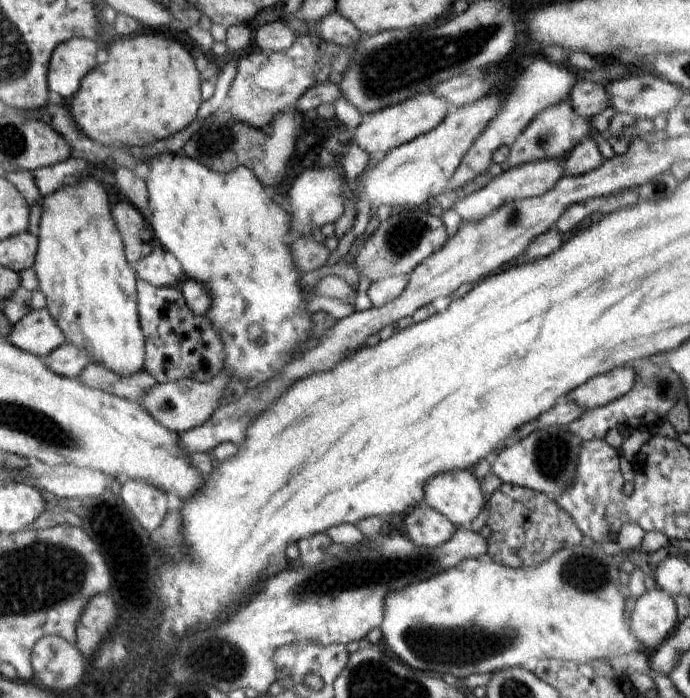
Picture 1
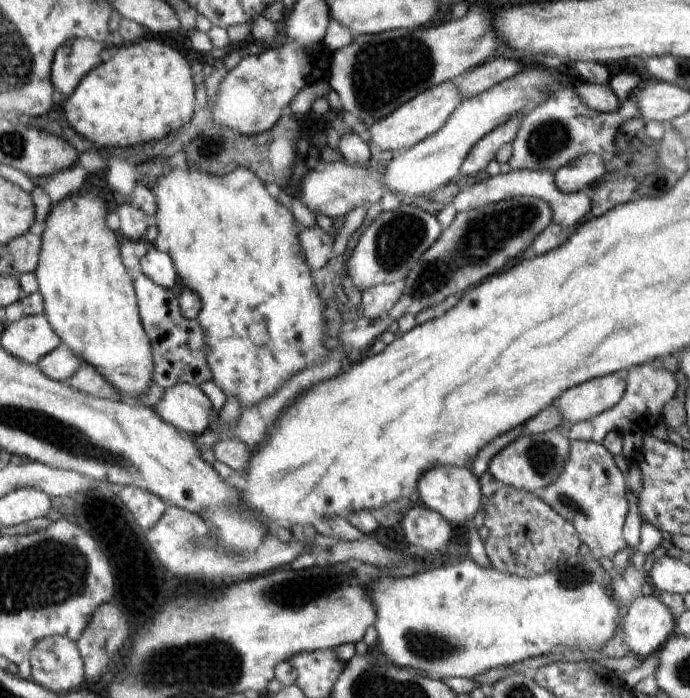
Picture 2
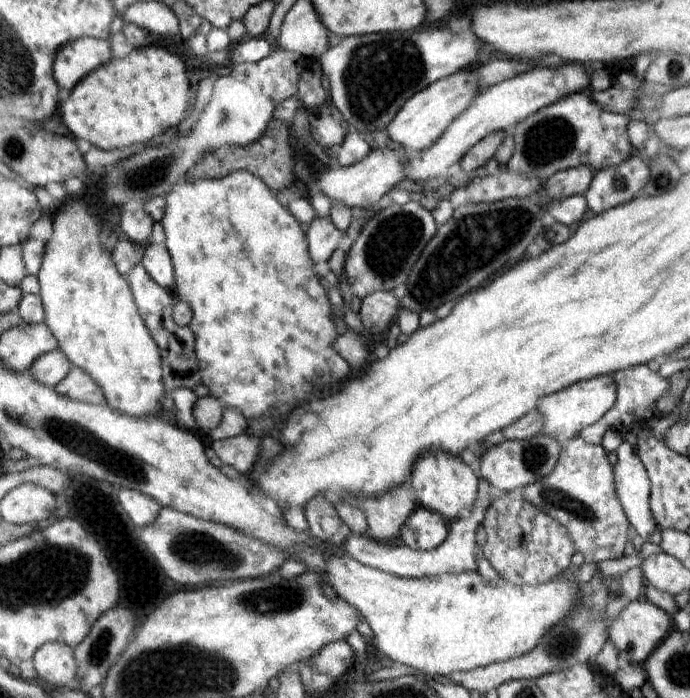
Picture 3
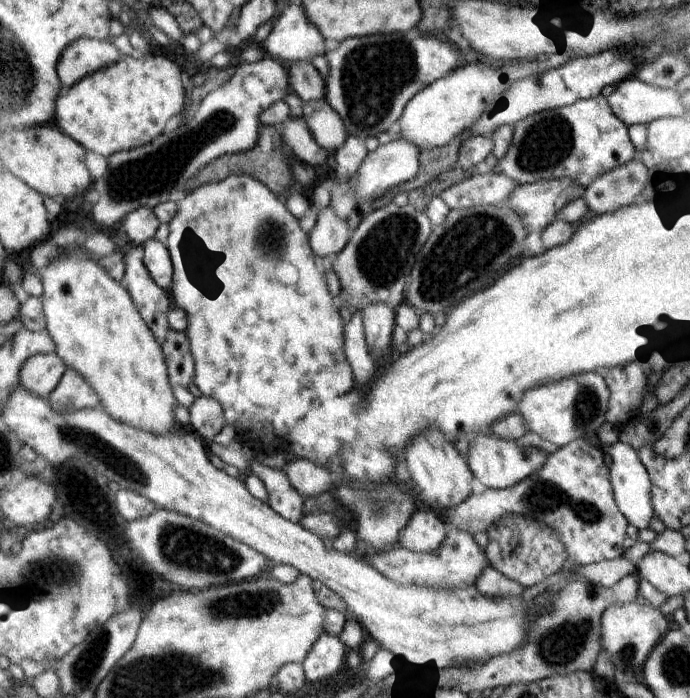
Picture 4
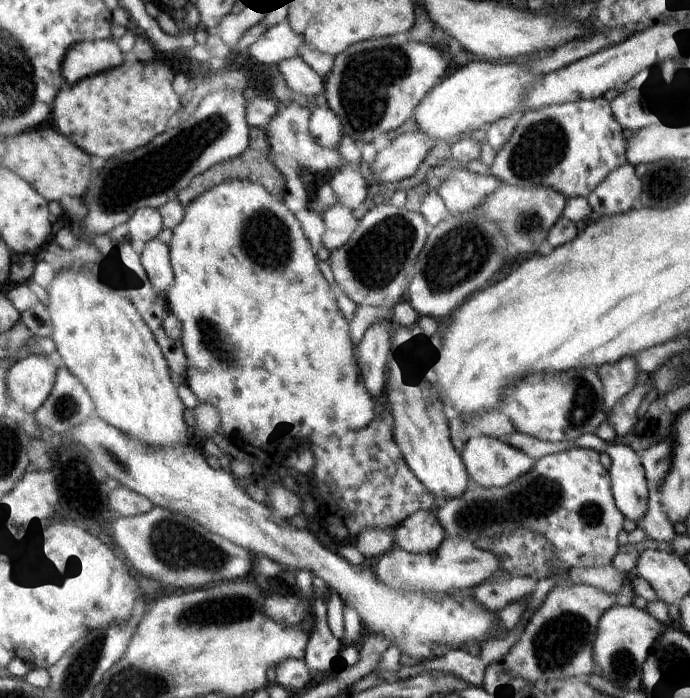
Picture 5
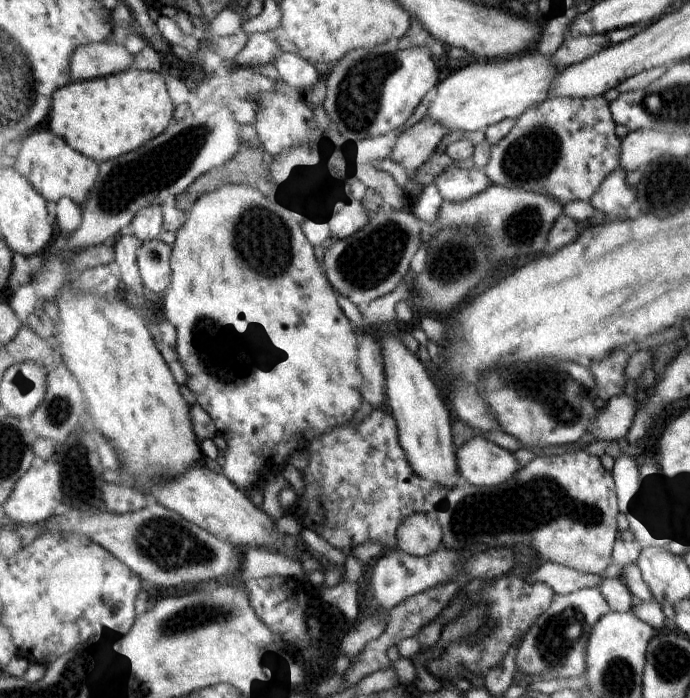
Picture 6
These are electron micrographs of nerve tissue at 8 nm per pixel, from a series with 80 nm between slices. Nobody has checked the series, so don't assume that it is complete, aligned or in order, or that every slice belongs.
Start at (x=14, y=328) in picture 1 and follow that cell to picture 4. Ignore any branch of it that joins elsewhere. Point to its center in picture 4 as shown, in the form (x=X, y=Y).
(x=0, y=378)

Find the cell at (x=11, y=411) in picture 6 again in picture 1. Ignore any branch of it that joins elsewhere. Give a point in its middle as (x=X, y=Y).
(x=69, y=361)

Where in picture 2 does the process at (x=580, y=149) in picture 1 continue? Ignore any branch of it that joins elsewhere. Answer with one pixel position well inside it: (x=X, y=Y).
(x=580, y=176)

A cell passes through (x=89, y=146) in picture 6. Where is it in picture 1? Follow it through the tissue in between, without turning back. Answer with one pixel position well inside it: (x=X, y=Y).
(x=149, y=90)

